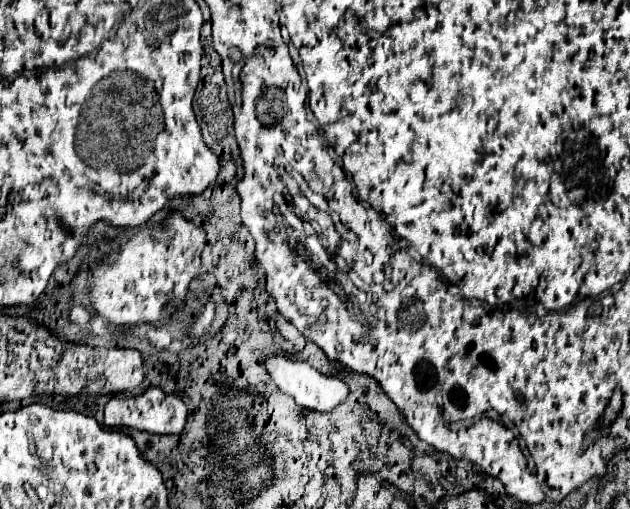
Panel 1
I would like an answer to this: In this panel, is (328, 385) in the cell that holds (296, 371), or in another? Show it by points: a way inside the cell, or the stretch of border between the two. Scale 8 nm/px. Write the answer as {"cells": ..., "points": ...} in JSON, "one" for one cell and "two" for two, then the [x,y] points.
{"cells":"one","points":[[312,384]]}

